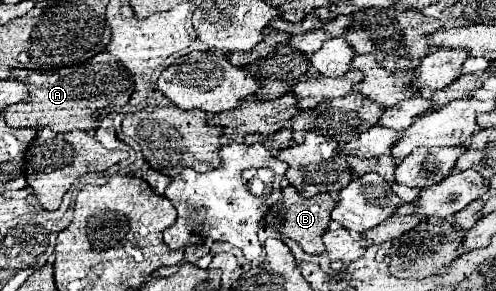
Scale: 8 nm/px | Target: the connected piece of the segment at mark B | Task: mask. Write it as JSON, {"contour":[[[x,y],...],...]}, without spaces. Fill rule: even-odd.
{"contour":[[[285,187],[283,189],[283,197],[285,197],[283,203],[277,203],[267,213],[265,225],[269,225],[275,231],[279,231],[279,233],[295,239],[307,253],[311,253],[311,255],[323,255],[325,253],[325,245],[323,245],[321,237],[323,237],[323,233],[329,227],[331,211],[335,209],[337,199],[331,199],[331,195],[317,195],[317,197],[305,199],[305,197],[301,197],[301,193],[295,187]]]}

